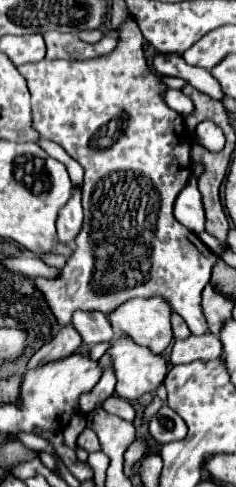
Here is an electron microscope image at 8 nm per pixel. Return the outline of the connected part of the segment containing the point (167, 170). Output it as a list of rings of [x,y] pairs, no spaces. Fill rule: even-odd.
[[[127,20],[121,28],[119,28],[119,44],[117,48],[107,54],[107,56],[99,56],[99,58],[91,58],[91,60],[49,60],[49,58],[43,58],[35,64],[23,64],[19,66],[19,72],[23,74],[23,78],[27,80],[27,86],[29,86],[29,92],[31,92],[31,116],[33,116],[33,130],[39,132],[43,138],[49,138],[57,144],[61,144],[67,154],[71,158],[75,158],[83,170],[85,170],[85,178],[83,178],[83,212],[85,212],[85,220],[83,220],[83,226],[81,226],[81,232],[79,236],[75,238],[75,250],[71,254],[71,258],[67,260],[65,268],[61,270],[61,278],[57,280],[47,280],[47,278],[35,278],[35,288],[39,288],[43,292],[43,296],[47,298],[47,304],[51,306],[57,322],[63,326],[63,324],[69,324],[71,322],[71,316],[75,310],[99,310],[103,314],[111,314],[117,306],[121,306],[123,302],[131,300],[131,298],[151,298],[151,296],[161,296],[165,298],[171,308],[187,322],[189,330],[193,334],[203,334],[207,332],[207,322],[203,318],[203,312],[201,312],[201,292],[203,288],[209,284],[209,278],[211,278],[211,268],[215,266],[217,262],[217,254],[213,254],[201,240],[197,234],[193,234],[191,230],[187,230],[183,224],[179,224],[173,216],[173,202],[177,198],[177,194],[185,188],[187,180],[191,178],[191,136],[189,136],[189,130],[185,128],[185,122],[183,122],[183,116],[177,114],[175,110],[171,110],[165,100],[163,100],[163,92],[167,90],[167,86],[161,82],[161,78],[155,74],[155,70],[147,64],[145,60],[145,54],[143,54],[143,36],[141,36],[141,30],[137,28],[137,22],[135,20]]]

